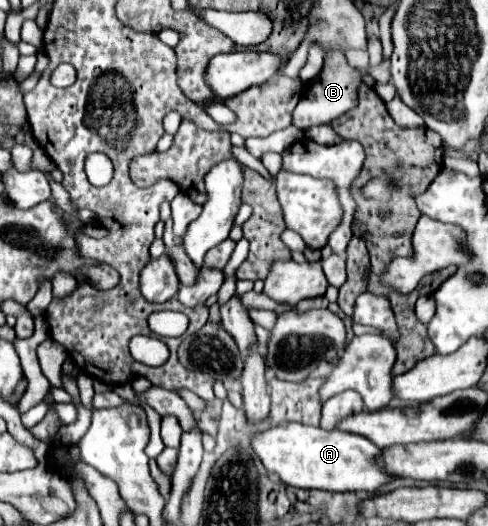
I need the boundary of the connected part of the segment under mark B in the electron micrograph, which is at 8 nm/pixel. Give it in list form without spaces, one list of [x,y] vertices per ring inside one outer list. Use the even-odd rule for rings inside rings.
[[[329,52],[325,54],[325,66],[321,74],[309,84],[309,90],[303,92],[301,102],[297,104],[293,112],[293,126],[299,130],[307,130],[315,124],[329,124],[337,116],[345,114],[357,104],[357,88],[361,84],[361,74],[365,70],[355,70],[347,64],[345,56],[341,52]]]

